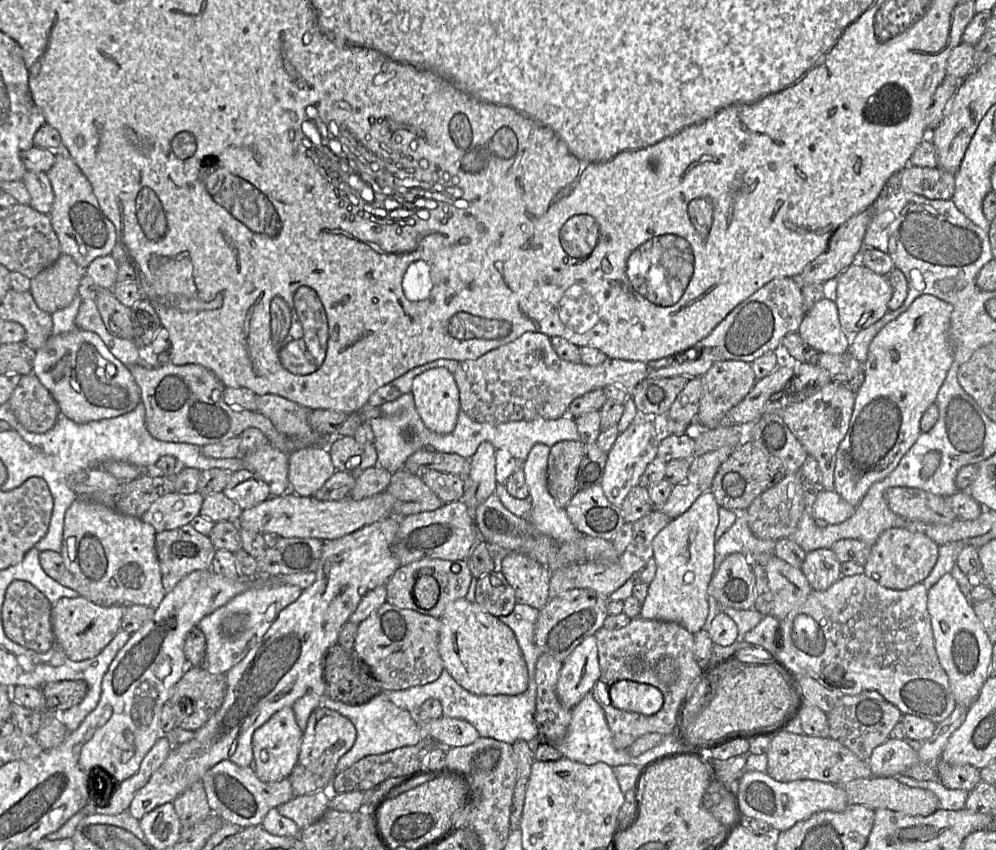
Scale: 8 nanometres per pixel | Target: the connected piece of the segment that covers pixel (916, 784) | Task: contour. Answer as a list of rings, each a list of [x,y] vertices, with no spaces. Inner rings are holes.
[[[902,774],[897,776],[897,780],[910,787],[932,791],[938,797],[939,809],[961,810],[965,808],[968,791],[946,788],[940,780],[917,780]]]

